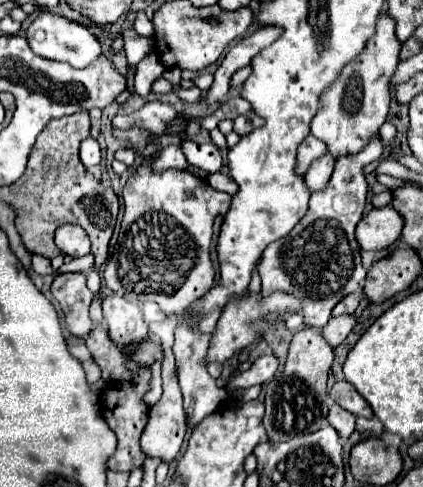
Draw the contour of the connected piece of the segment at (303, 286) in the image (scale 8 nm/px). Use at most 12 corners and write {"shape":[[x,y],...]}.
{"shape":[[341,158],[289,236],[261,254],[261,294],[297,296],[307,326],[365,280],[363,168]]}

